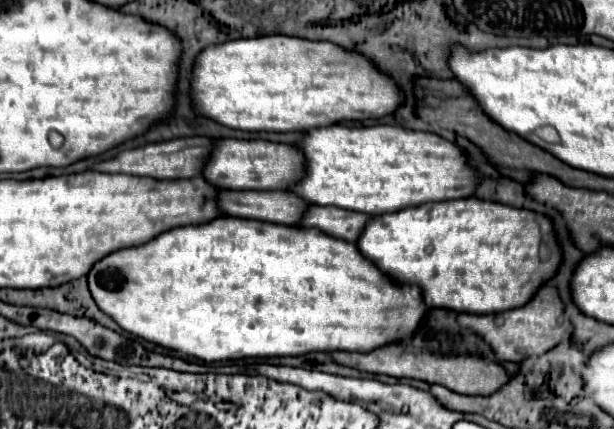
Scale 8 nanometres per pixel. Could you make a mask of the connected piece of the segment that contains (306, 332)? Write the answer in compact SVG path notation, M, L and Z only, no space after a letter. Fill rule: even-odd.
M226 215L200 225L174 227L160 233L160 237L154 237L144 245L112 251L110 255L106 255L104 259L92 265L88 273L88 289L98 309L110 315L124 331L136 337L142 337L150 343L156 343L164 349L192 355L206 363L244 359L244 357L284 357L284 355L294 357L294 355L304 355L310 351L362 351L364 353L364 351L382 347L386 343L400 341L400 337L406 337L412 329L416 329L424 321L428 305L422 301L422 295L418 289L404 289L388 281L388 277L382 275L374 265L370 265L354 247L356 247L354 243L326 237L326 233L322 233L320 229L298 229L288 225L276 225L276 223L264 223L264 221Z

